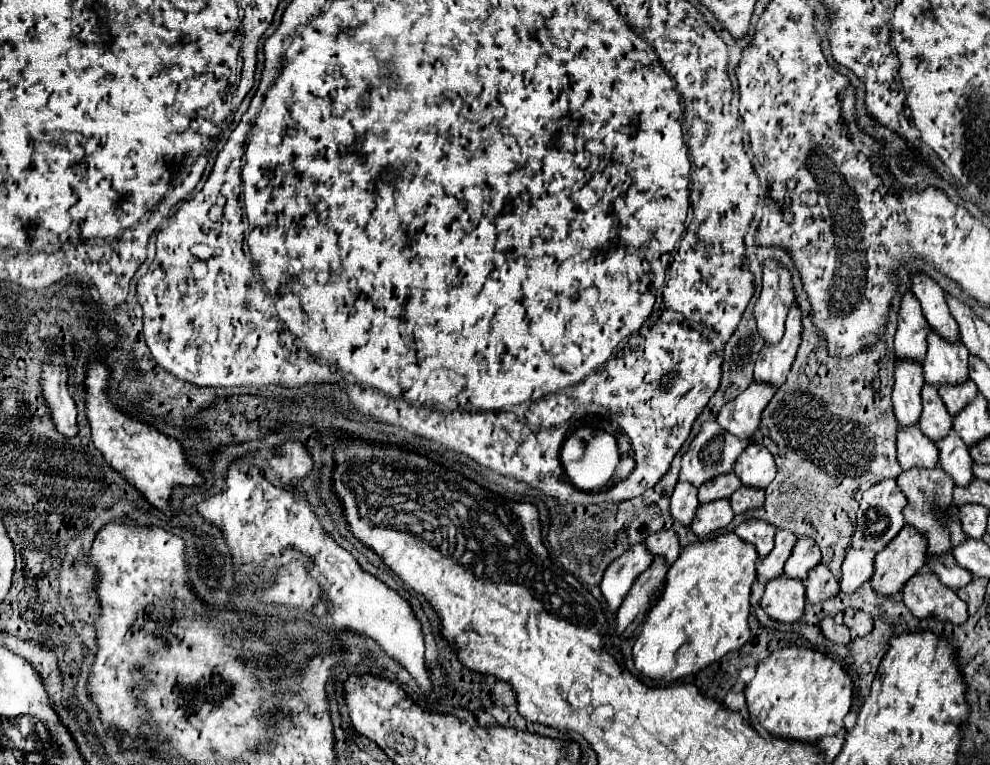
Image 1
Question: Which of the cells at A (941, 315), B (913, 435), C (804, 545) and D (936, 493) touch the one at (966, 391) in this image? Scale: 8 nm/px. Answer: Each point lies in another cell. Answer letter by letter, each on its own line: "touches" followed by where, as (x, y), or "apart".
A: apart
B: apart
C: apart
D: apart

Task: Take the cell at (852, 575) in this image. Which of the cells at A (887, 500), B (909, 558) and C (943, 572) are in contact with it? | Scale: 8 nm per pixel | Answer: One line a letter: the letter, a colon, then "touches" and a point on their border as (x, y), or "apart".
A: touches (863, 548)
B: touches (874, 566)
C: apart

